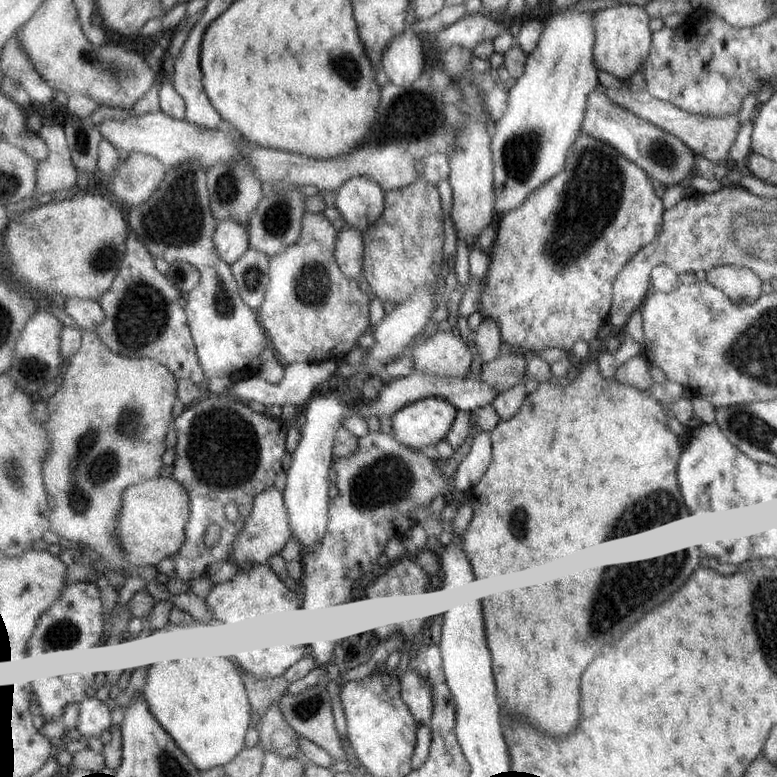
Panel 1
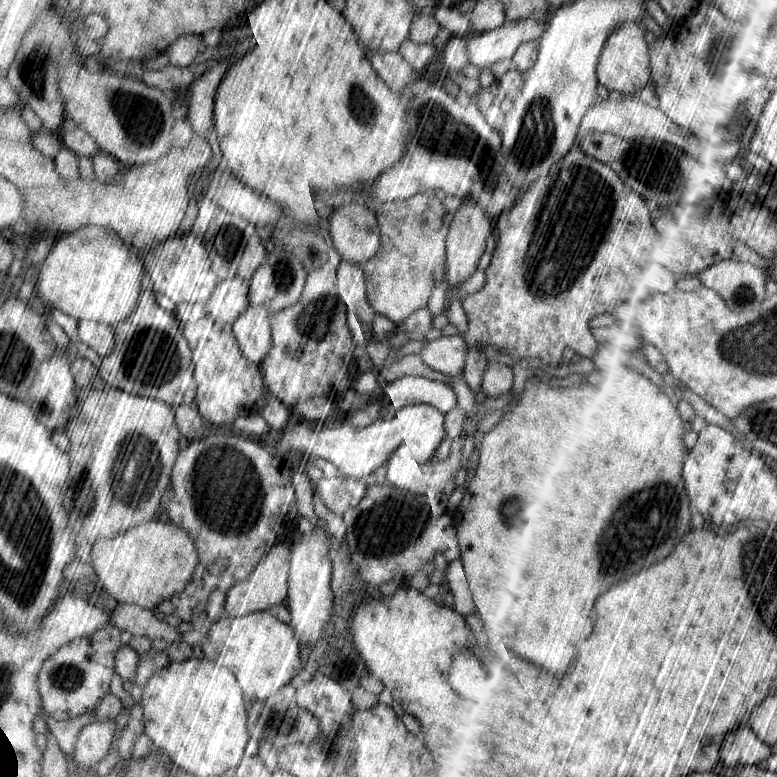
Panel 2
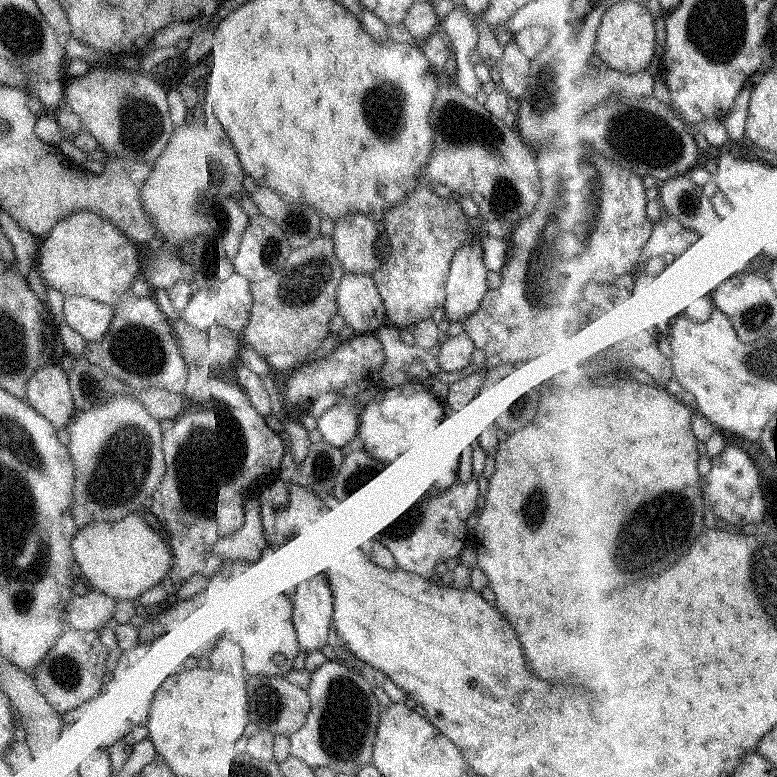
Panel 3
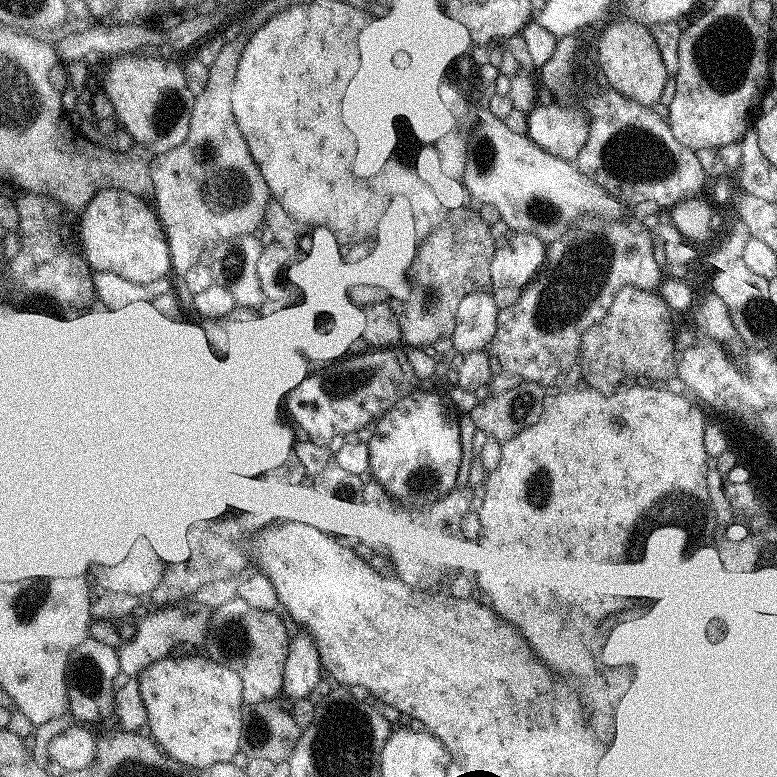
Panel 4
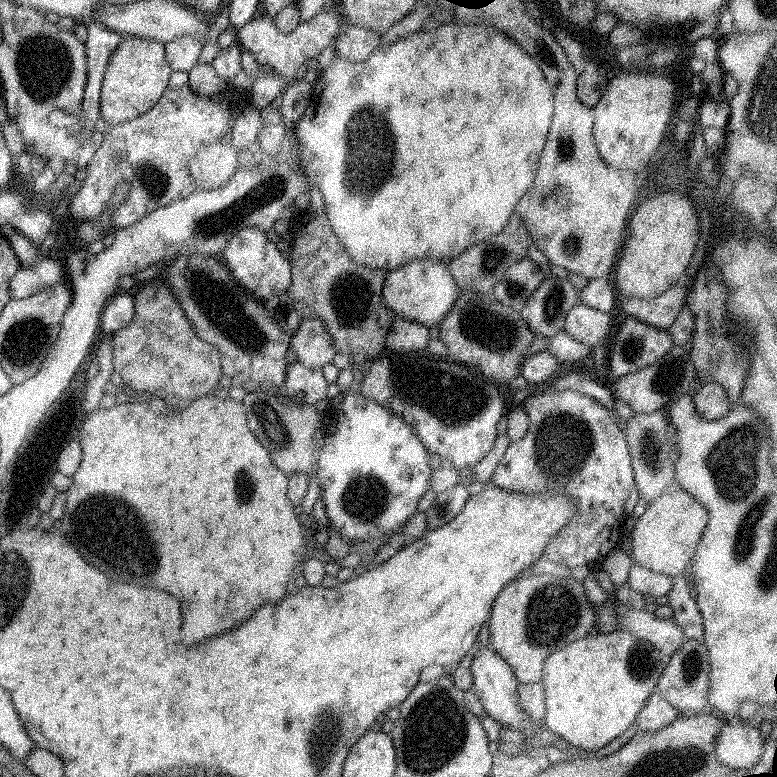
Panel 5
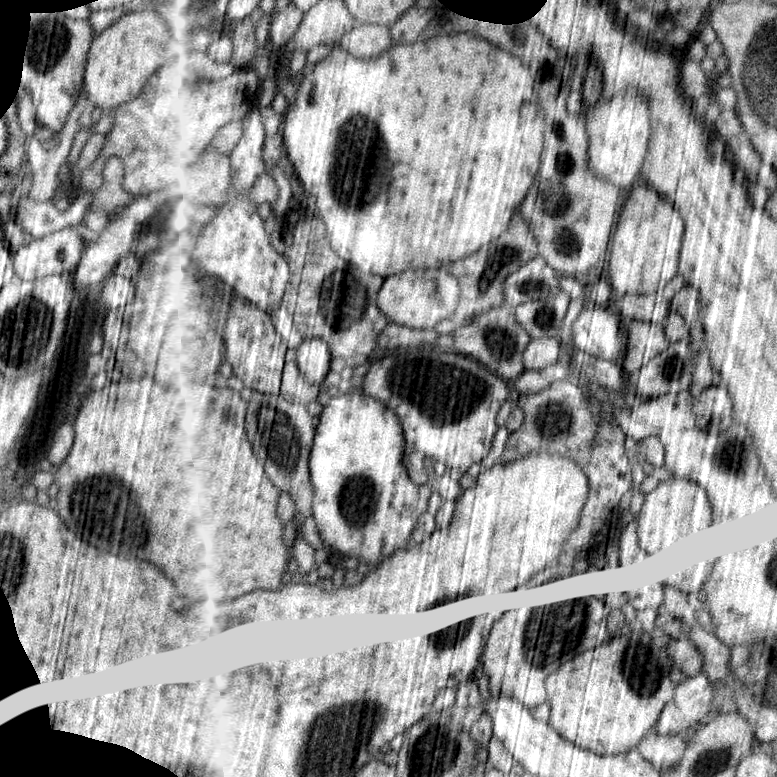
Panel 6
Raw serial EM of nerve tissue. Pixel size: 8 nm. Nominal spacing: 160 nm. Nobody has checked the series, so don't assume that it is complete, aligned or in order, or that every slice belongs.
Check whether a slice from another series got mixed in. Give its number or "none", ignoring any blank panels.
none

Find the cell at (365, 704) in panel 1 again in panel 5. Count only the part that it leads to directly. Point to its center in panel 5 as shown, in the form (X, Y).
(369, 763)

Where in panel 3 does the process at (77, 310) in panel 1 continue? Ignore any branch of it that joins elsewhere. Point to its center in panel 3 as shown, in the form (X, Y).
(91, 320)

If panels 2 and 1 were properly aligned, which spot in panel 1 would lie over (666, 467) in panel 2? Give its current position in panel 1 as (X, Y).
(667, 478)

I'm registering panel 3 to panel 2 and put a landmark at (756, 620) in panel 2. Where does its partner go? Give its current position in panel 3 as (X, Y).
(769, 633)

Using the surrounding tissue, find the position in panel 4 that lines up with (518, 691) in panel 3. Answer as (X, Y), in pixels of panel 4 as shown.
(512, 694)

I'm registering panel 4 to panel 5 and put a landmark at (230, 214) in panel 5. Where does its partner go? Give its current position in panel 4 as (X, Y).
(557, 207)

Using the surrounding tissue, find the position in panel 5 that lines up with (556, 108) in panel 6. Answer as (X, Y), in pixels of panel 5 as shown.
(557, 105)

